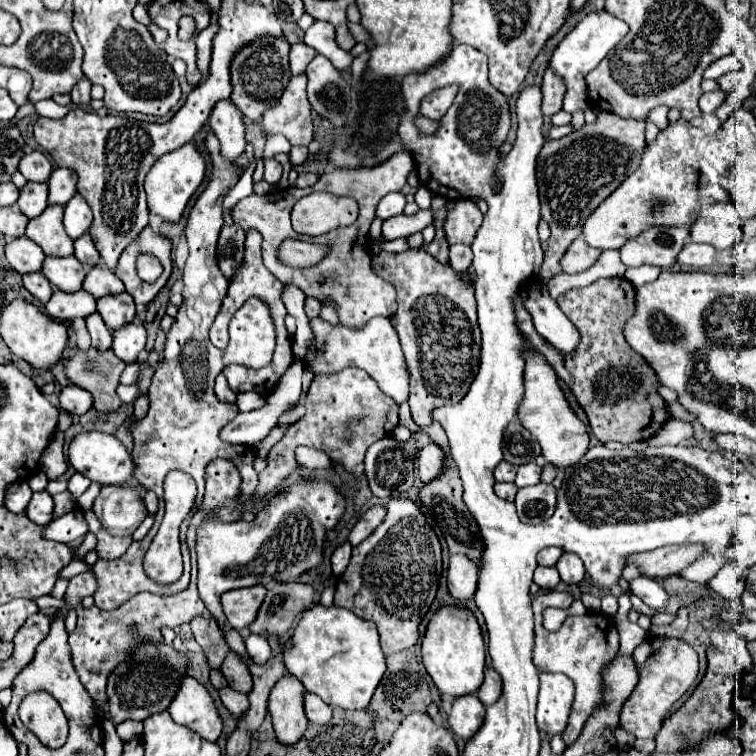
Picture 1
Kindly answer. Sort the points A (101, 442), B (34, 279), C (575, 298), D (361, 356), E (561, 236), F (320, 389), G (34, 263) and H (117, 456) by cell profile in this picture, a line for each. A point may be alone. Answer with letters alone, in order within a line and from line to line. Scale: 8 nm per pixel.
A H
B
C
D
E
F
G

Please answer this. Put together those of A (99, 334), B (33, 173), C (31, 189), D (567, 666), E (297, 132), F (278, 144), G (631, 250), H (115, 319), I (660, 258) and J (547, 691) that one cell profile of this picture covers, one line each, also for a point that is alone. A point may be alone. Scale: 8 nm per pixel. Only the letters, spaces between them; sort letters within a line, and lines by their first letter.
A
B
C
D
E
F
G I
H
J

